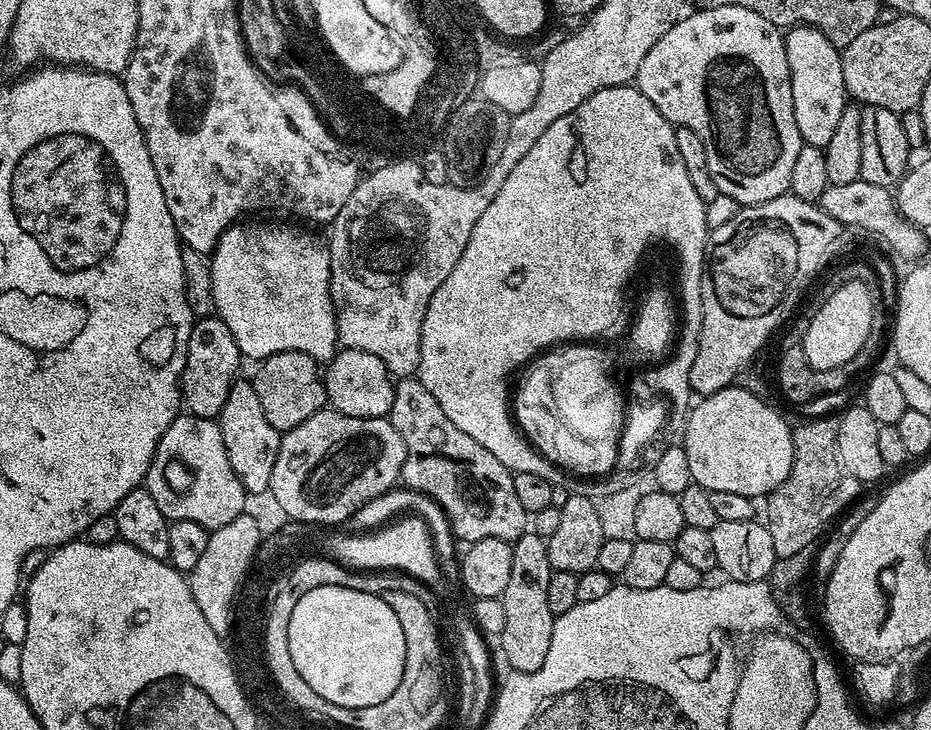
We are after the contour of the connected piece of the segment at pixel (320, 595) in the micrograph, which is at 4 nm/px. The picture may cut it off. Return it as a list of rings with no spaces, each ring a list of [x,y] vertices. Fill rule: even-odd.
[[[325,586],[320,592],[313,591],[310,598],[299,599],[294,606],[296,616],[290,618],[290,654],[296,656],[296,668],[299,672],[304,672],[306,684],[319,690],[322,695],[328,696],[330,702],[336,706],[340,704],[350,704],[353,708],[365,708],[375,704],[383,704],[392,699],[396,688],[399,686],[403,676],[403,663],[406,662],[406,641],[402,634],[402,625],[399,616],[384,601],[383,595],[374,592],[365,592],[363,587],[358,590],[339,592],[335,586]]]

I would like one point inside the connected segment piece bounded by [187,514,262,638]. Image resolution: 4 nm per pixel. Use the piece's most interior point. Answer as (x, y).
(230, 550)

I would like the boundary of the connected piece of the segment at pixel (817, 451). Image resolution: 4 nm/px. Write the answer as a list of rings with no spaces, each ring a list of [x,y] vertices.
[[[835,415],[804,420],[793,427],[790,474],[786,474],[784,481],[766,497],[766,523],[777,558],[790,558],[790,554],[798,554],[798,550],[812,548],[815,540],[827,530],[828,523],[862,491],[860,481],[840,465],[837,446],[838,419]]]

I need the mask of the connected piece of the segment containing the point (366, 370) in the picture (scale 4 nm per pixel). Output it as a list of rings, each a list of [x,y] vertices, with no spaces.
[[[340,348],[336,355],[327,361],[323,373],[324,395],[333,412],[341,412],[350,418],[387,417],[391,413],[394,402],[394,377],[378,358],[374,358],[374,354],[366,354],[366,350]]]

